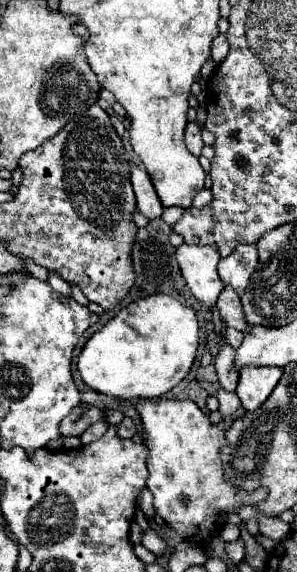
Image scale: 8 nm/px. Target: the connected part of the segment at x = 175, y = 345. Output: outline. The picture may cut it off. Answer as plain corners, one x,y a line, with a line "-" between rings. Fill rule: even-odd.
152,294
126,306
86,342
78,358
78,372
90,390
118,400
160,398
186,378
196,348
198,320
194,310
172,296

